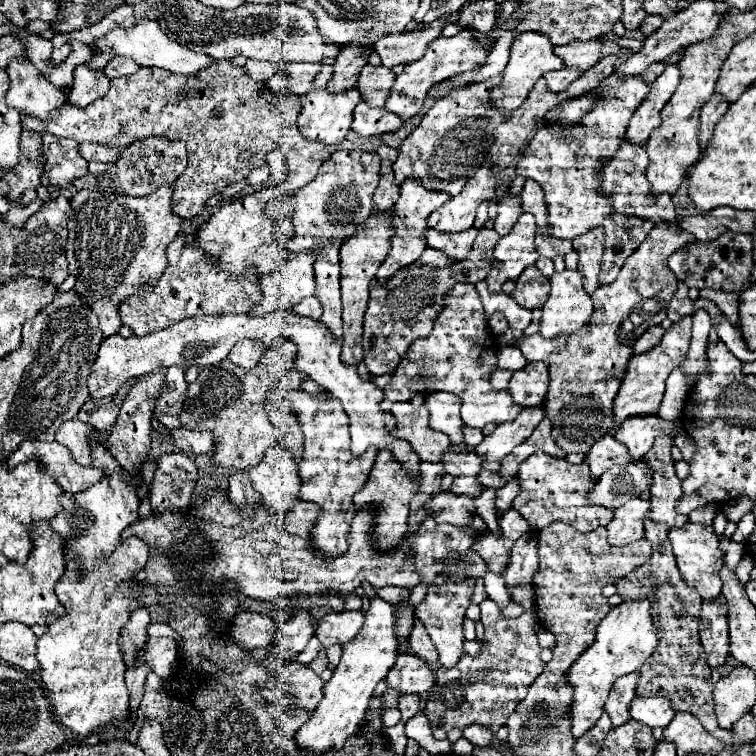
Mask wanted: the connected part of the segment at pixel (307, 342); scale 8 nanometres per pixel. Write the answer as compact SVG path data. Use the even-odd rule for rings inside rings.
M284 313L284 315L288 315L288 325L286 327L290 331L290 333L286 333L286 337L292 339L298 347L296 369L300 373L308 375L310 379L314 379L316 383L320 383L330 395L334 395L342 403L344 411L350 417L350 437L352 437L350 449L352 449L352 455L358 457L368 447L392 449L396 461L400 461L404 465L408 475L412 475L412 477L420 475L420 457L414 453L414 449L406 441L390 437L390 429L396 423L396 419L394 419L392 413L380 409L380 403L384 399L384 391L378 389L372 381L364 381L354 367L348 367L340 359L342 339L336 339L320 321L314 321L314 319L308 319L308 317L298 317L294 313Z

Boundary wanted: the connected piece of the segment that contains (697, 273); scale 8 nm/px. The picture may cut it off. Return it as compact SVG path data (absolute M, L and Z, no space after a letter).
M726 231L712 241L692 241L668 257L668 267L688 287L696 287L696 289L712 287L718 291L742 295L742 291L746 291L752 285L750 281L750 273L754 269L752 235Z

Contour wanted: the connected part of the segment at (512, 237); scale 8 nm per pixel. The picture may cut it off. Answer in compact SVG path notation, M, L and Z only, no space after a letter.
M522 213L512 231L504 237L494 247L494 259L502 261L500 269L490 271L486 277L486 283L490 291L500 291L502 283L508 279L518 279L518 275L528 267L534 265L538 259L538 251L534 247L534 237L536 237L536 219L534 215Z

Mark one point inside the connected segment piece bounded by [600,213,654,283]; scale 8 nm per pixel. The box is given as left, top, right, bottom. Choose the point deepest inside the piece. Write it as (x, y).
(623, 234)

